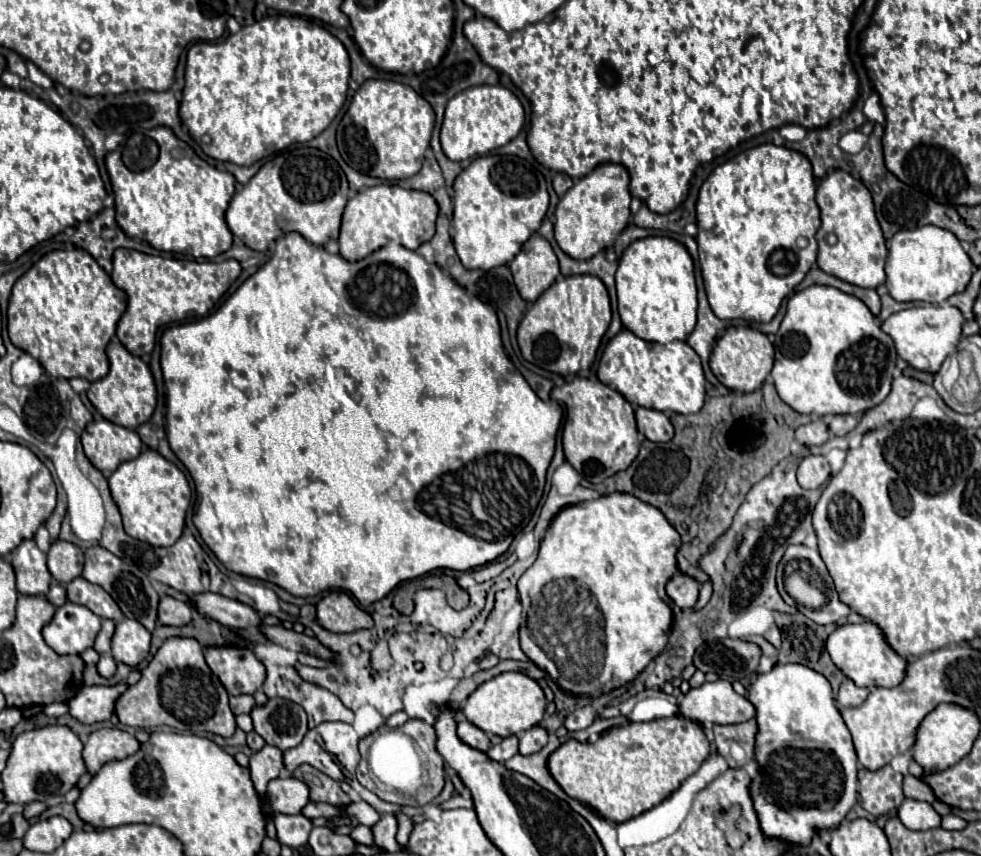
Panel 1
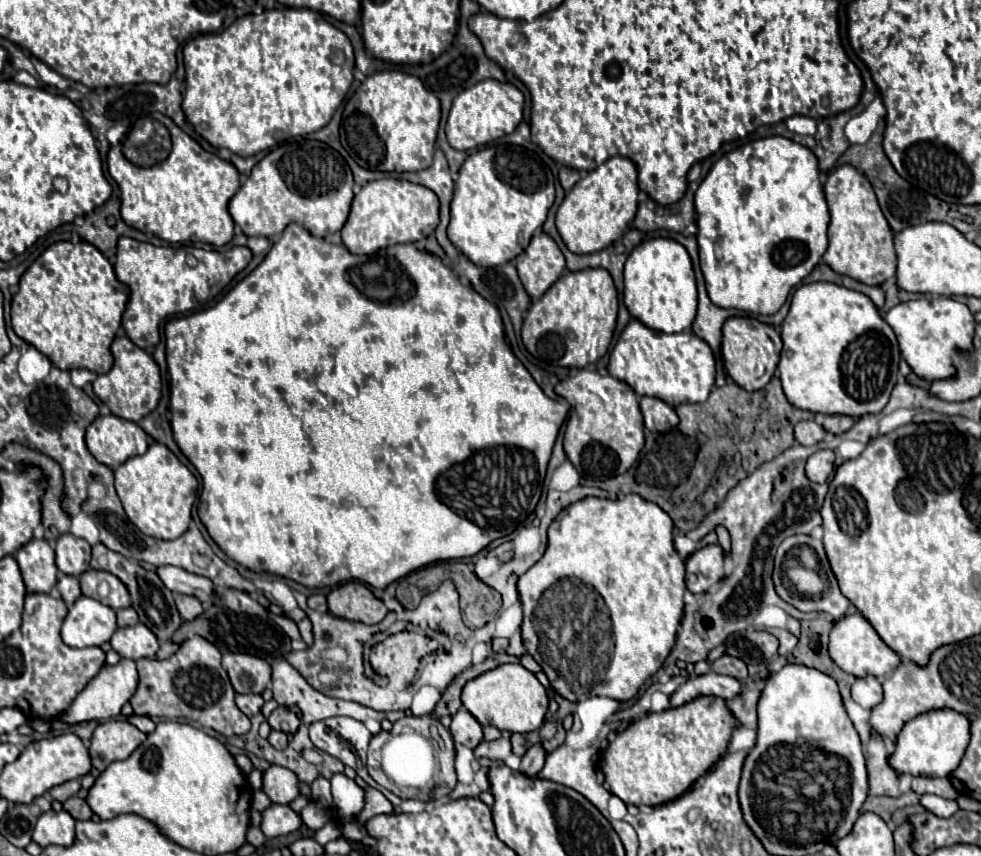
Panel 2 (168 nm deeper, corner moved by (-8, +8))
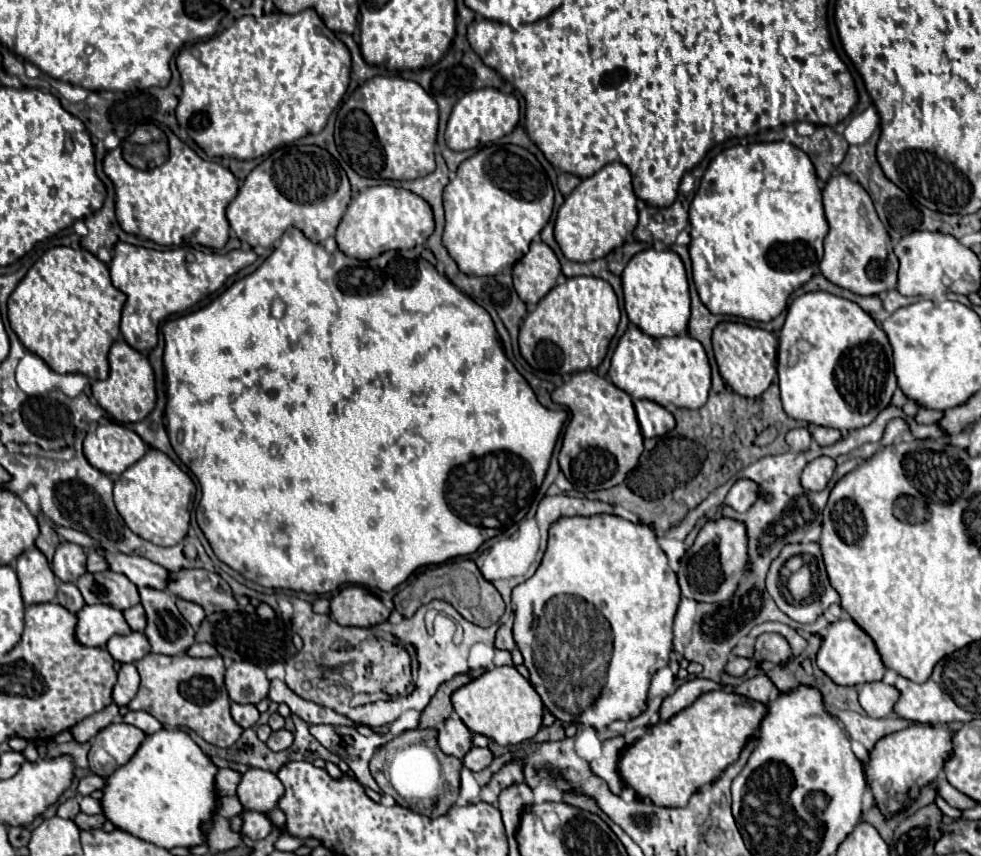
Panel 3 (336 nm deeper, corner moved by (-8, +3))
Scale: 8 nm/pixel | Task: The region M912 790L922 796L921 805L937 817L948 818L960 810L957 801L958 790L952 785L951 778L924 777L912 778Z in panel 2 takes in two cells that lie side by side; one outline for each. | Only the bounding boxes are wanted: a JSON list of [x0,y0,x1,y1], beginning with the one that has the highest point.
[[912,776,960,799],[921,794,960,818]]

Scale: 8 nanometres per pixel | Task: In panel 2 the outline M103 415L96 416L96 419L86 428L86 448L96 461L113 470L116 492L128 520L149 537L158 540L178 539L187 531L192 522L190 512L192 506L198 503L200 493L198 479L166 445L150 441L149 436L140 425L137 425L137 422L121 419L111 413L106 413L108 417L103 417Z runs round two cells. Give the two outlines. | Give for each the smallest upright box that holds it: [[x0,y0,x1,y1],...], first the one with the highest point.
[[85,415,150,470],[113,441,198,540]]

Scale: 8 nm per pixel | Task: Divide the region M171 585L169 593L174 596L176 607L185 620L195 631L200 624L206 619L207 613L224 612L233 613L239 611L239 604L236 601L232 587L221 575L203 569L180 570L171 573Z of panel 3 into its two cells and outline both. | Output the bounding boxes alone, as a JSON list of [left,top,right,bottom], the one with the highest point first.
[[169,569,239,613],[174,597,207,631]]

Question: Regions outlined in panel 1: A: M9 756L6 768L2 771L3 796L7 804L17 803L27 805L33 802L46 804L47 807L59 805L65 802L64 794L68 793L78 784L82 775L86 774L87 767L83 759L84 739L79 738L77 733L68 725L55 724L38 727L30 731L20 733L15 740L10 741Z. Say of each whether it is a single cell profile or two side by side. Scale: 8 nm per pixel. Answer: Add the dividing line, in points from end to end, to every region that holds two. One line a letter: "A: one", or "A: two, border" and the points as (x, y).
A: one

